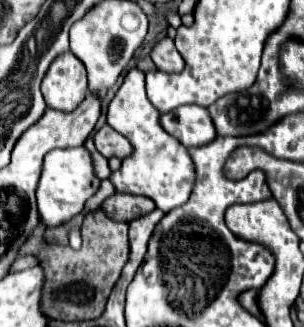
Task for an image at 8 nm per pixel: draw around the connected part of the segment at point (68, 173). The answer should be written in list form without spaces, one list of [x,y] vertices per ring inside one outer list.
[[[86,146],[48,152],[48,156],[44,158],[42,178],[36,190],[38,212],[42,218],[42,224],[46,228],[56,228],[72,220],[76,214],[82,212],[86,200],[96,194],[98,186],[100,186],[100,178],[94,174],[94,160]]]

